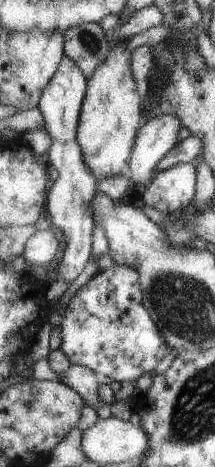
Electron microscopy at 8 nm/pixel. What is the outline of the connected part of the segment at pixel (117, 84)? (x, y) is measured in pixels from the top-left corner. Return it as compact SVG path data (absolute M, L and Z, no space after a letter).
M119 39L111 48L109 57L97 67L88 80L79 122L78 141L97 179L128 173L129 162L139 130L148 122L144 109L144 85L138 83L133 72L133 52L126 49L126 39Z

